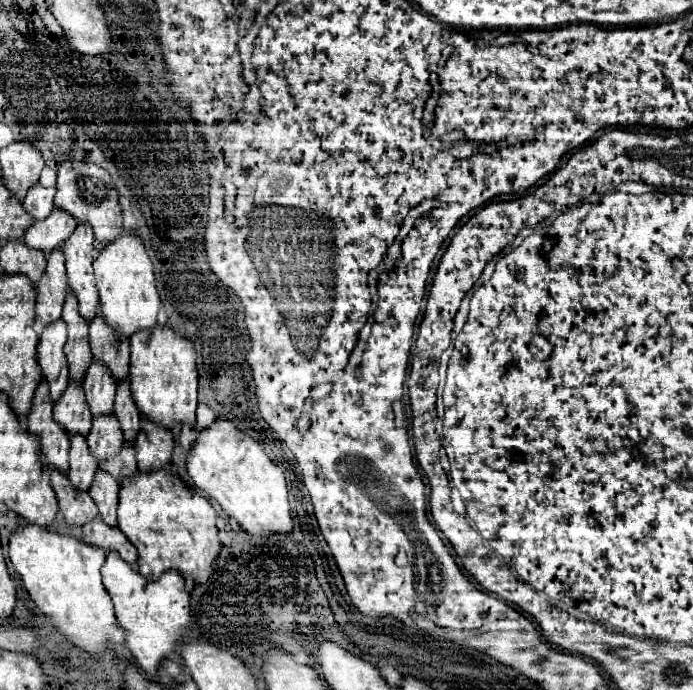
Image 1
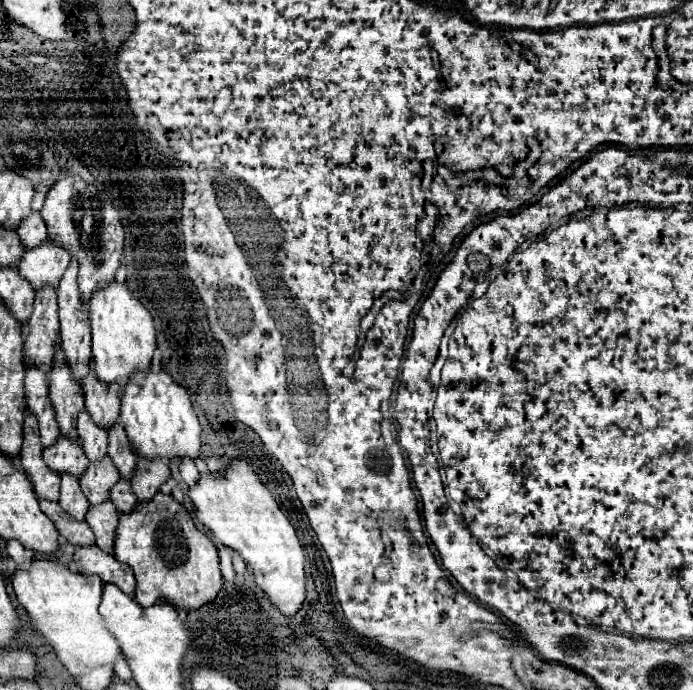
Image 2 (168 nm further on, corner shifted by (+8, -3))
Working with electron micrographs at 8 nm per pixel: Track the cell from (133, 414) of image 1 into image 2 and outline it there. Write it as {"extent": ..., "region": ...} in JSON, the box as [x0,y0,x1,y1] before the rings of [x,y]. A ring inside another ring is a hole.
{"extent":[108,422,138,478],"region":[[[114,422],[108,428],[108,456],[114,460],[120,476],[128,476],[128,478],[132,476],[138,456],[132,450],[132,444],[124,426],[118,422]]]}

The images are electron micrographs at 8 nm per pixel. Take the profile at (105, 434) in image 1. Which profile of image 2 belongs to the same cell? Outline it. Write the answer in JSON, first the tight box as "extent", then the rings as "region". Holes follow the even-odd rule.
{"extent":[80,456,120,504],"region":[[[104,456],[100,464],[88,464],[84,474],[80,476],[80,486],[90,504],[100,504],[108,498],[108,488],[112,488],[116,480],[120,480],[120,474],[112,458]]]}

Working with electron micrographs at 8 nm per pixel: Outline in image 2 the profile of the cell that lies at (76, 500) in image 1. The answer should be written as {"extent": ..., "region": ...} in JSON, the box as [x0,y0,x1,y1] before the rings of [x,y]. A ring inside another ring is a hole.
{"extent":[40,500,94,546],"region":[[[40,500],[40,508],[50,516],[50,520],[54,522],[56,530],[74,546],[88,546],[94,544],[94,532],[86,522],[80,522],[76,518],[70,518],[58,502],[52,500]]]}

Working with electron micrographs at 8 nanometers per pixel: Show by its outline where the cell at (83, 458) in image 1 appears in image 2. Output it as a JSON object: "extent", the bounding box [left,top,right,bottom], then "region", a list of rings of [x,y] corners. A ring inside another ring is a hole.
{"extent":[60,474,88,520],"region":[[[62,474],[62,488],[60,488],[60,506],[72,514],[76,520],[84,520],[86,510],[88,510],[88,500],[86,496],[80,492],[80,482],[76,476],[70,474]]]}

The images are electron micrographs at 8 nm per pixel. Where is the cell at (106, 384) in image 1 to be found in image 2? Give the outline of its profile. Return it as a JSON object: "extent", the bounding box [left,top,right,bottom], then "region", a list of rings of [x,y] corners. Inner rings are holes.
{"extent":[76,410,108,462],"region":[[[86,410],[78,416],[76,430],[78,430],[78,436],[84,444],[84,452],[86,452],[88,460],[90,462],[102,460],[106,456],[106,446],[108,446],[106,430],[102,426],[98,426]]]}

